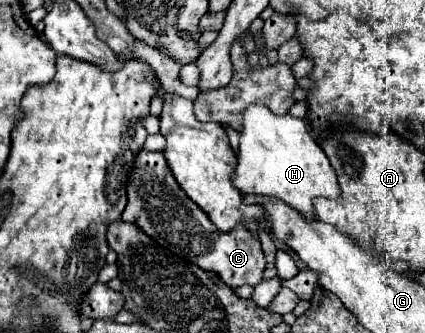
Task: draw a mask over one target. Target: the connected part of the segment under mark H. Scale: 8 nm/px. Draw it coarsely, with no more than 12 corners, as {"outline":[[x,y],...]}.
{"outline":[[243,110],[233,184],[307,218],[337,176],[303,118]]}

